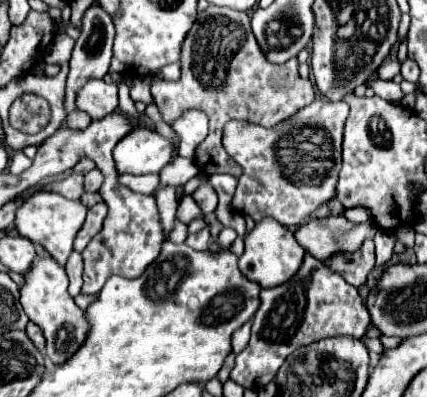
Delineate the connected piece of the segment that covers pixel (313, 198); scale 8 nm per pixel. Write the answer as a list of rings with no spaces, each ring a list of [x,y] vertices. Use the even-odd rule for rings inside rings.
[[[315,99],[273,129],[261,129],[247,121],[229,121],[229,125],[225,125],[225,149],[243,167],[231,199],[231,211],[251,217],[253,221],[271,217],[281,225],[301,225],[311,211],[333,199],[341,171],[341,141],[347,113],[349,105],[345,105],[345,101]],[[307,127],[325,129],[333,145],[331,163],[307,163]]]

